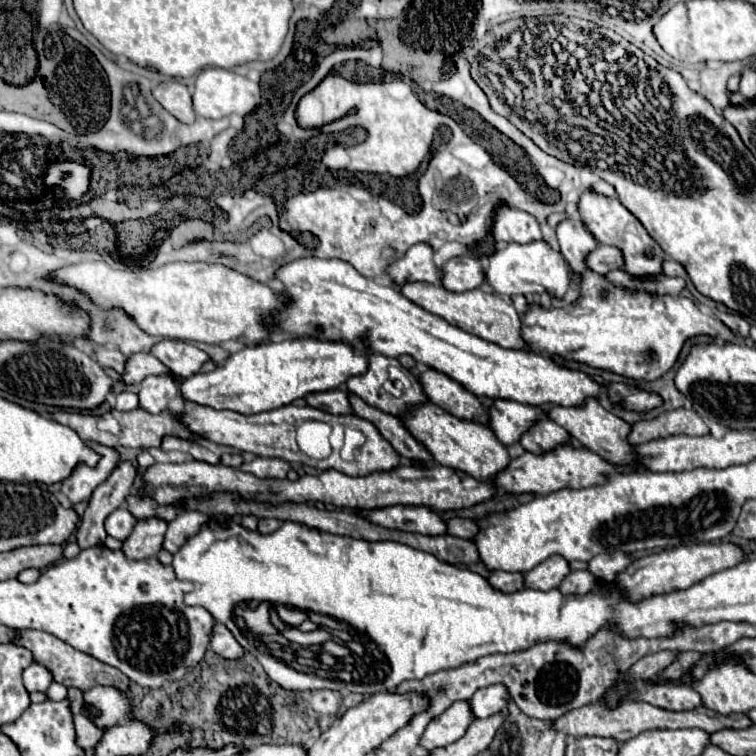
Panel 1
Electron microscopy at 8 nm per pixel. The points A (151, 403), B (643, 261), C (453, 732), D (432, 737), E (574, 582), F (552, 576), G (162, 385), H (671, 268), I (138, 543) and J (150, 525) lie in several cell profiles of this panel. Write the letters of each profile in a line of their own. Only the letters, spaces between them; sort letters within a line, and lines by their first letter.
A G
B
C D
E
F
H
I J

